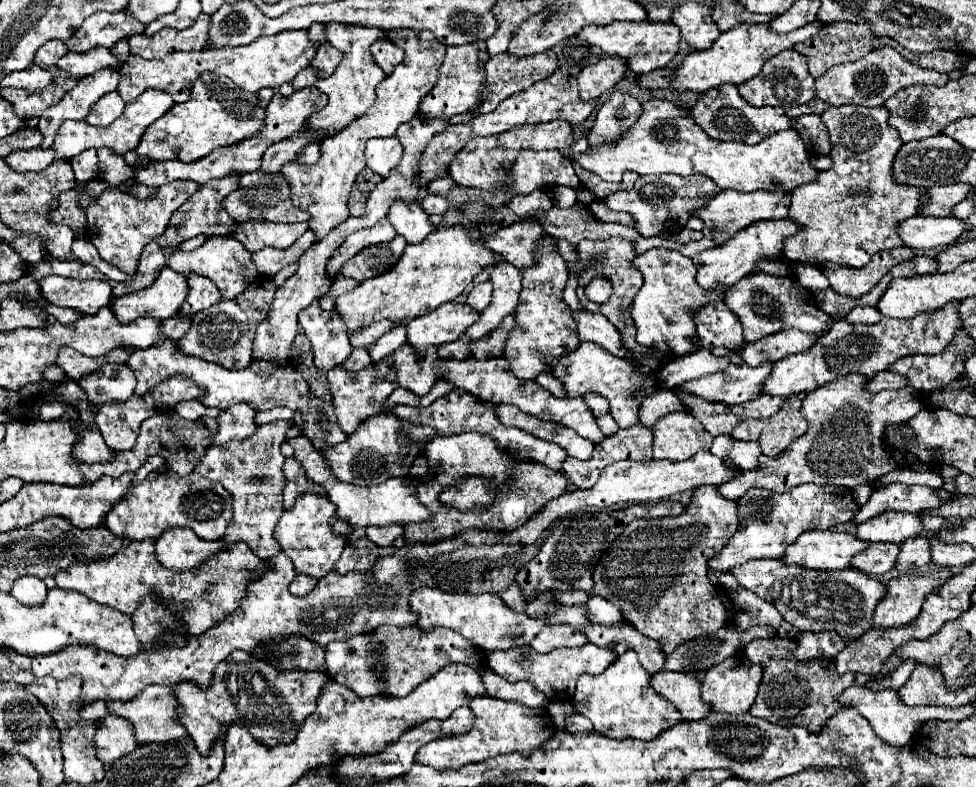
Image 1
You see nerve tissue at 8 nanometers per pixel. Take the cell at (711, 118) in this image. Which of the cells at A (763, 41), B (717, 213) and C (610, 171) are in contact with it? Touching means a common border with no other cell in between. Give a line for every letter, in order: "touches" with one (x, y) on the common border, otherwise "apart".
A: touches (721, 85)
B: apart
C: touches (735, 141)

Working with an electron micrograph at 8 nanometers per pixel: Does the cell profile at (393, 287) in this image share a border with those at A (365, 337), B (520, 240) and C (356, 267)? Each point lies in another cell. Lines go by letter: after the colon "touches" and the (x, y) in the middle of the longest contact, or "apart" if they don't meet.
A: touches (372, 322)
B: touches (491, 248)
C: touches (387, 270)

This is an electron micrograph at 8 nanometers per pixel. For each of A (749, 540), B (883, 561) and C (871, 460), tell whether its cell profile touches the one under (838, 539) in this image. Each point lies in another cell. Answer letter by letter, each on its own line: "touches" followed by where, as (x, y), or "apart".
A: touches (801, 534)
B: touches (858, 553)
C: apart

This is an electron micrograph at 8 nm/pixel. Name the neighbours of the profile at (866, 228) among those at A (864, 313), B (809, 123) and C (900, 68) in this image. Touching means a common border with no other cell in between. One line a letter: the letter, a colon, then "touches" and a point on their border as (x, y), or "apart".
A: apart
B: touches (828, 133)
C: touches (857, 104)

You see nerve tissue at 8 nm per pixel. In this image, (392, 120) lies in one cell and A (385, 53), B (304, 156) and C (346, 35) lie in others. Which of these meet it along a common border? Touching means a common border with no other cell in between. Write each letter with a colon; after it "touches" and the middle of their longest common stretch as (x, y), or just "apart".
A: touches (396, 46)
B: touches (312, 163)
C: touches (361, 114)

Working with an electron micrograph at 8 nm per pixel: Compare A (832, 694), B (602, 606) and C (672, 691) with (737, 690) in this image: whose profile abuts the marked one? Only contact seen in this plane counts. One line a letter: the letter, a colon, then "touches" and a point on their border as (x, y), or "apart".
A: touches (761, 676)
B: apart
C: touches (702, 697)

